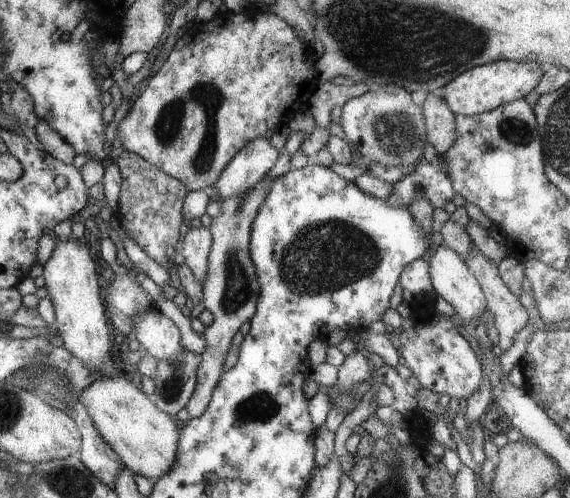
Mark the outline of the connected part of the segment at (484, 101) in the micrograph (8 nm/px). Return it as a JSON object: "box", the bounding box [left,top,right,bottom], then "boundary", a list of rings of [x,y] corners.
{"box":[442,60,546,116],"boundary":[[[498,60],[465,71],[443,88],[442,99],[455,115],[477,116],[498,109],[501,105],[524,99],[535,90],[546,67],[539,63]]]}

